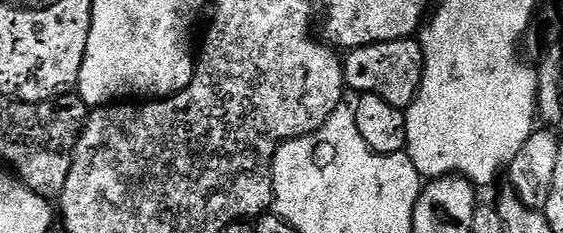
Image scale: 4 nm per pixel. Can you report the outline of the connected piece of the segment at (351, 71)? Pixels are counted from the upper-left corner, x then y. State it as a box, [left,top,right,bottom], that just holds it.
[342,38,425,108]

